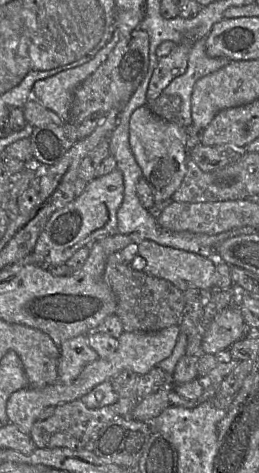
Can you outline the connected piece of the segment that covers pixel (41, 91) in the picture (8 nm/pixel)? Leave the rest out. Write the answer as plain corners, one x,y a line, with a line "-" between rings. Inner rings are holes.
115,31
112,39
89,62
37,81
32,98
69,122
75,90
106,61
120,39
119,33

